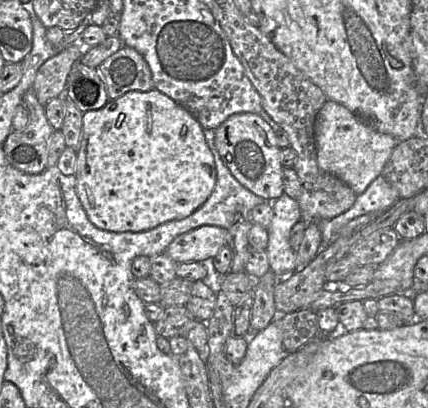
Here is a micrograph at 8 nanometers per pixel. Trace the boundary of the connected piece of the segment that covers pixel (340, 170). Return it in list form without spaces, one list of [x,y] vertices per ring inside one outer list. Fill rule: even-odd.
[[[327,100],[317,113],[315,126],[317,164],[319,168],[344,181],[357,195],[381,175],[398,141],[379,132],[344,105]]]

